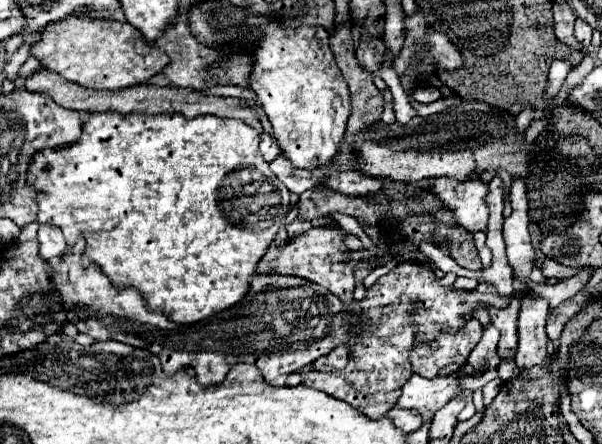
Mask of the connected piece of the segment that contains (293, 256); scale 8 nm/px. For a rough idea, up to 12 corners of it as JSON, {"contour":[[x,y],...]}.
{"contour":[[339,225],[311,227],[271,247],[259,273],[297,275],[353,303],[353,269]]}

